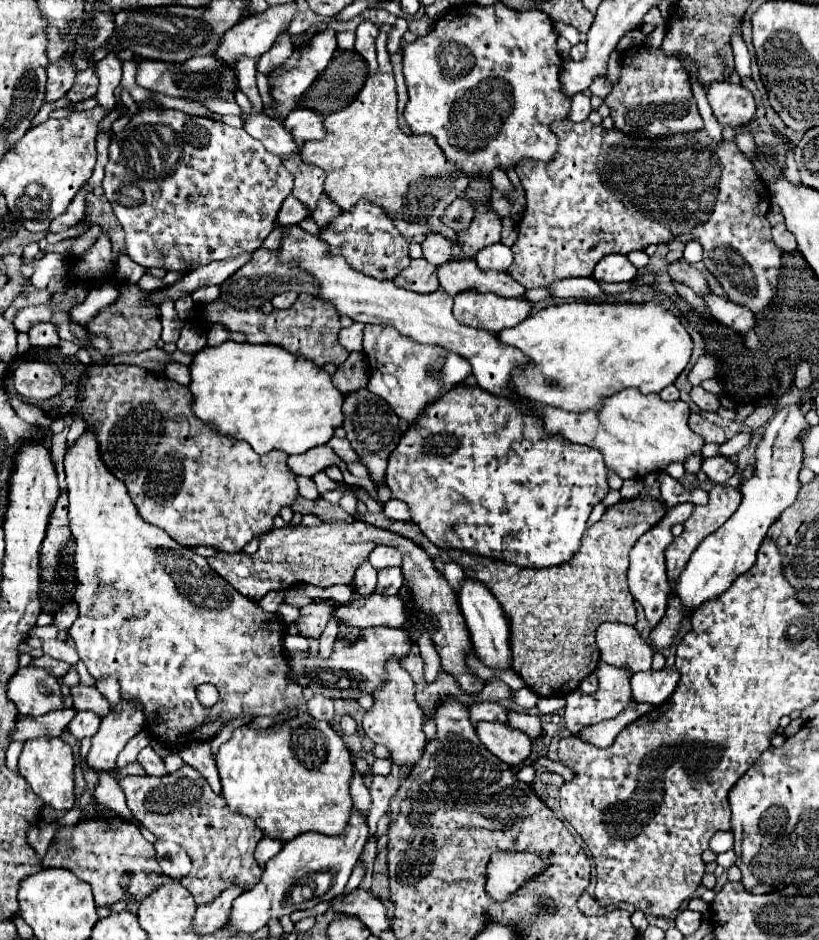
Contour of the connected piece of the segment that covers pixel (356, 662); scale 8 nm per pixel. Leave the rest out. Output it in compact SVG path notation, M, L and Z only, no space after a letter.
M378 626L378 628L364 628L362 630L362 636L356 644L352 646L334 646L334 652L328 660L322 660L318 656L310 656L308 652L290 652L288 658L292 658L292 672L296 674L296 678L300 678L300 684L306 686L306 684L314 684L314 680L318 678L318 682L324 684L324 694L330 696L330 698L358 698L358 692L360 694L374 694L380 686L384 686L384 680L386 680L386 662L390 658L396 658L396 660L402 660L408 656L412 648L412 636L410 636L410 630L406 628L384 628L384 626Z

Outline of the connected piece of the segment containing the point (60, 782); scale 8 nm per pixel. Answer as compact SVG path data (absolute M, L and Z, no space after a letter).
M42 736L38 740L24 742L20 760L18 760L18 772L26 778L30 788L44 800L44 804L50 804L56 810L72 808L74 804L74 756L72 748L62 742L60 738Z

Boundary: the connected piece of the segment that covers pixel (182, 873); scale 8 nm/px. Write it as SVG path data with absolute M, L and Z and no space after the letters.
M158 840L154 848L156 848L156 858L160 862L162 872L168 874L172 880L182 882L192 870L192 862L188 854L178 844L166 842L166 840Z

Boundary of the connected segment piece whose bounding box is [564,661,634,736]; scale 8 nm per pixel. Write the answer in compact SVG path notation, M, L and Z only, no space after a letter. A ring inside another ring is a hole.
M603 661L599 662L594 674L596 674L599 685L596 694L582 694L580 690L574 690L572 694L566 696L566 712L564 712L564 722L566 728L576 736L582 726L588 724L598 724L608 718L616 718L620 712L624 712L628 706L634 706L632 692L630 692L630 670L610 666Z

